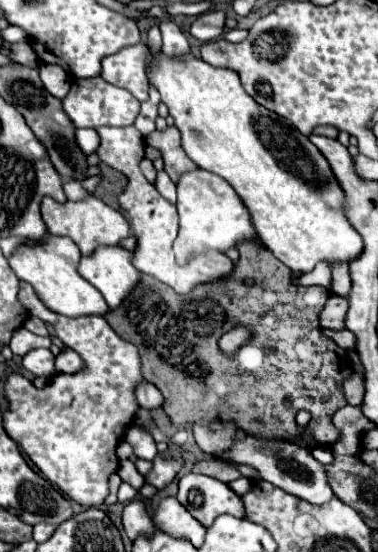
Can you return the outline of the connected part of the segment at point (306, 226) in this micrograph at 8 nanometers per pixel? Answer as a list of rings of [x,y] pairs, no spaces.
[[[148,53],[146,59],[150,65],[148,79],[160,91],[162,103],[168,107],[168,113],[172,115],[174,125],[182,135],[182,149],[198,167],[220,175],[232,185],[248,209],[258,237],[274,253],[276,259],[280,259],[296,273],[308,273],[322,259],[328,263],[350,263],[362,253],[362,237],[344,215],[344,193],[340,191],[340,185],[336,183],[324,155],[320,155],[310,139],[302,135],[292,123],[258,105],[240,85],[236,71],[212,67],[192,53],[180,57],[158,53],[156,61],[154,55]]]

